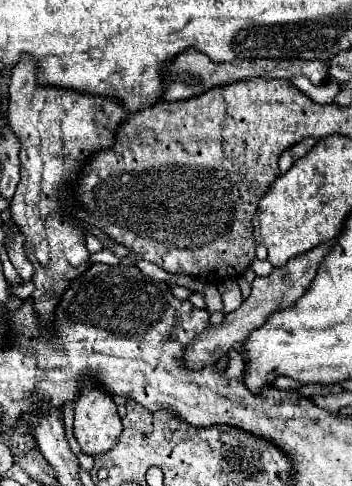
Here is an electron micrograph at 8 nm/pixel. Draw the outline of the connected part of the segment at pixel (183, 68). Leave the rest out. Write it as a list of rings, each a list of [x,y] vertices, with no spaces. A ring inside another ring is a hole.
[[[189,48],[187,52],[179,54],[171,64],[167,64],[163,72],[163,82],[165,82],[165,100],[167,102],[177,102],[177,100],[187,100],[195,98],[215,86],[225,86],[233,84],[245,78],[283,78],[289,80],[293,76],[307,76],[313,84],[323,84],[327,80],[327,62],[321,60],[273,60],[273,58],[261,58],[261,60],[233,60],[233,62],[213,62],[205,54]]]

